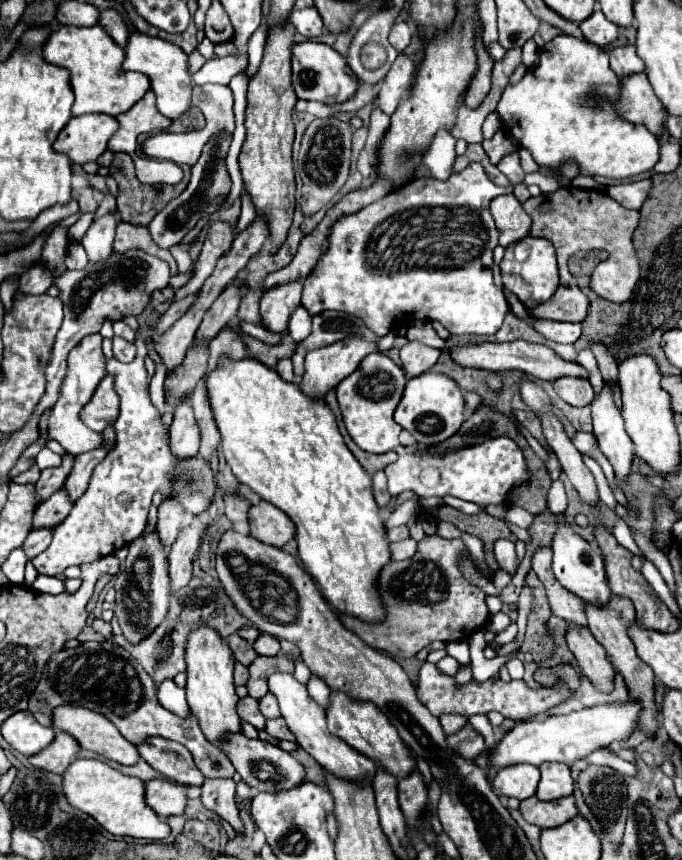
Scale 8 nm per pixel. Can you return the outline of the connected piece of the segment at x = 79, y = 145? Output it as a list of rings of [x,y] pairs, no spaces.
[[[80,115],[72,117],[60,131],[54,149],[64,151],[72,163],[84,165],[96,161],[106,149],[110,137],[118,131],[118,119],[112,115]]]

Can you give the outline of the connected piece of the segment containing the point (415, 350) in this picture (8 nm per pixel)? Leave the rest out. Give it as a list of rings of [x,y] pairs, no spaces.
[[[406,343],[400,349],[400,361],[402,361],[402,369],[406,375],[416,377],[426,373],[440,357],[440,349],[432,349],[428,345],[422,343]]]

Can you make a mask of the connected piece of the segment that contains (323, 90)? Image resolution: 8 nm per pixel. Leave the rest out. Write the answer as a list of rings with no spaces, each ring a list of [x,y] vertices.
[[[304,41],[292,47],[292,85],[298,99],[308,101],[322,101],[326,105],[344,103],[356,95],[360,85],[358,77],[354,77],[352,69],[346,65],[346,57],[334,51],[326,43],[312,43]]]

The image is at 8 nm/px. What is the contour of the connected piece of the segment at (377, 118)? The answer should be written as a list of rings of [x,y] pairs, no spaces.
[[[374,105],[372,109],[372,117],[370,117],[370,133],[368,133],[368,139],[366,139],[366,151],[370,155],[370,165],[372,165],[372,175],[366,179],[364,185],[370,185],[376,181],[376,157],[374,157],[374,149],[378,149],[378,141],[382,139],[382,133],[386,133],[386,125],[390,123],[390,117],[378,107]]]

